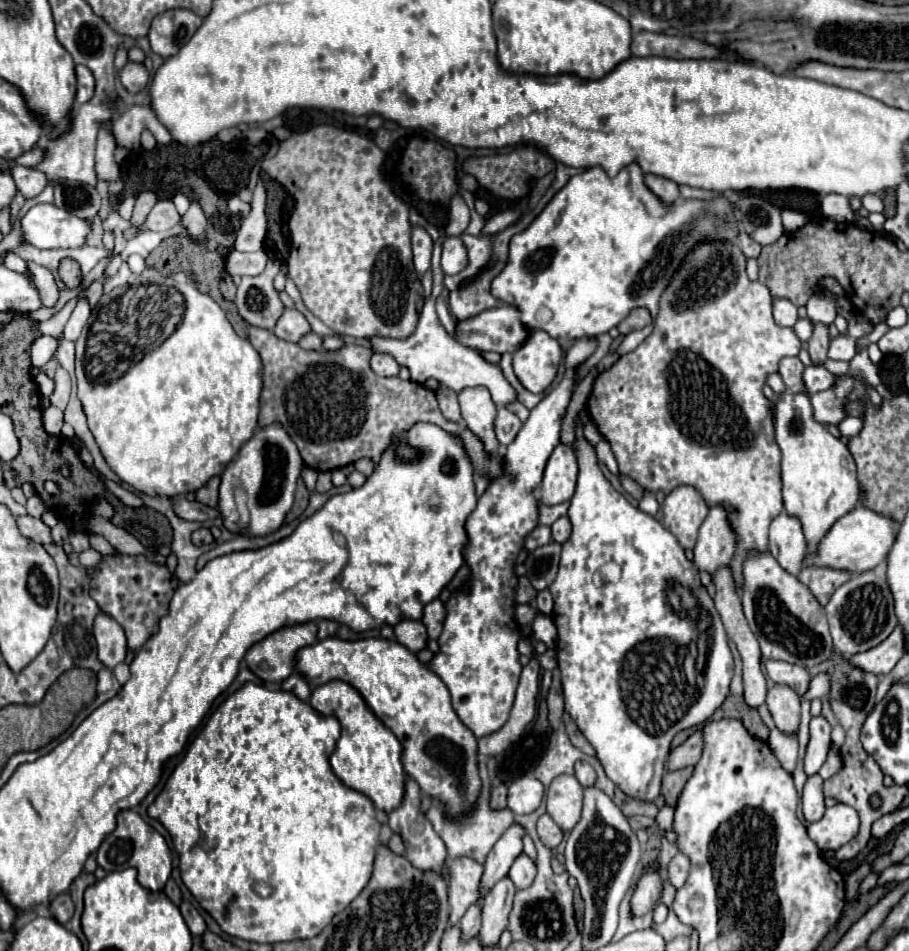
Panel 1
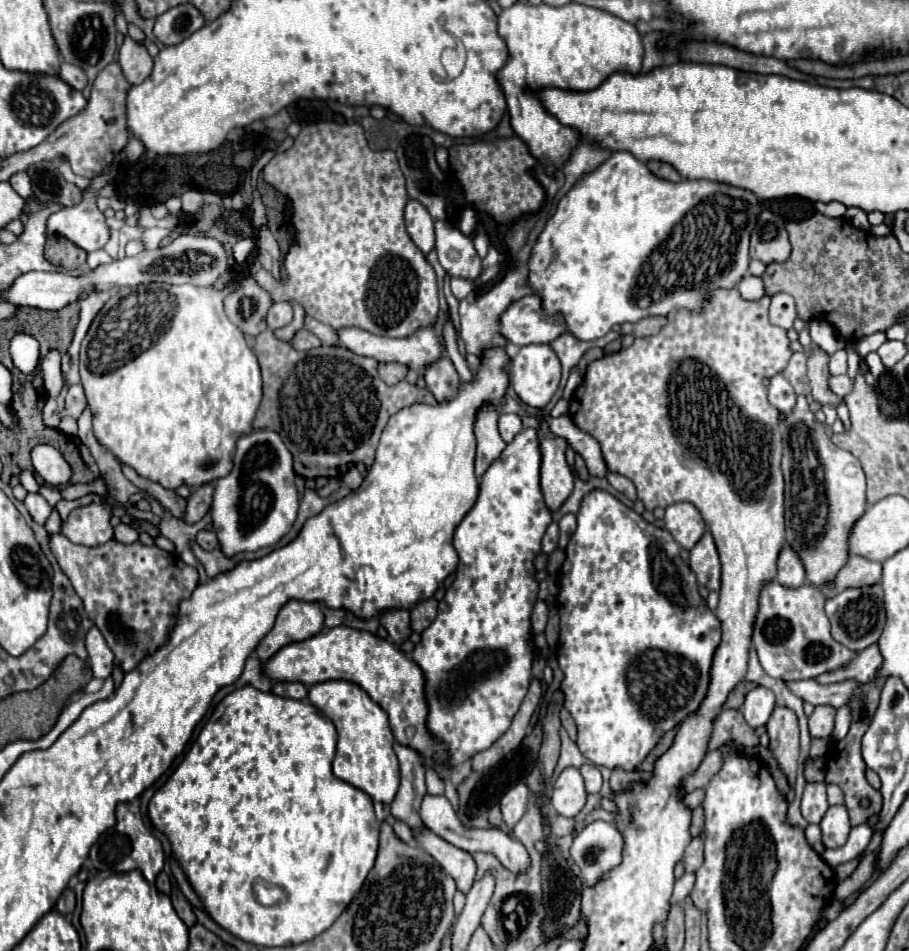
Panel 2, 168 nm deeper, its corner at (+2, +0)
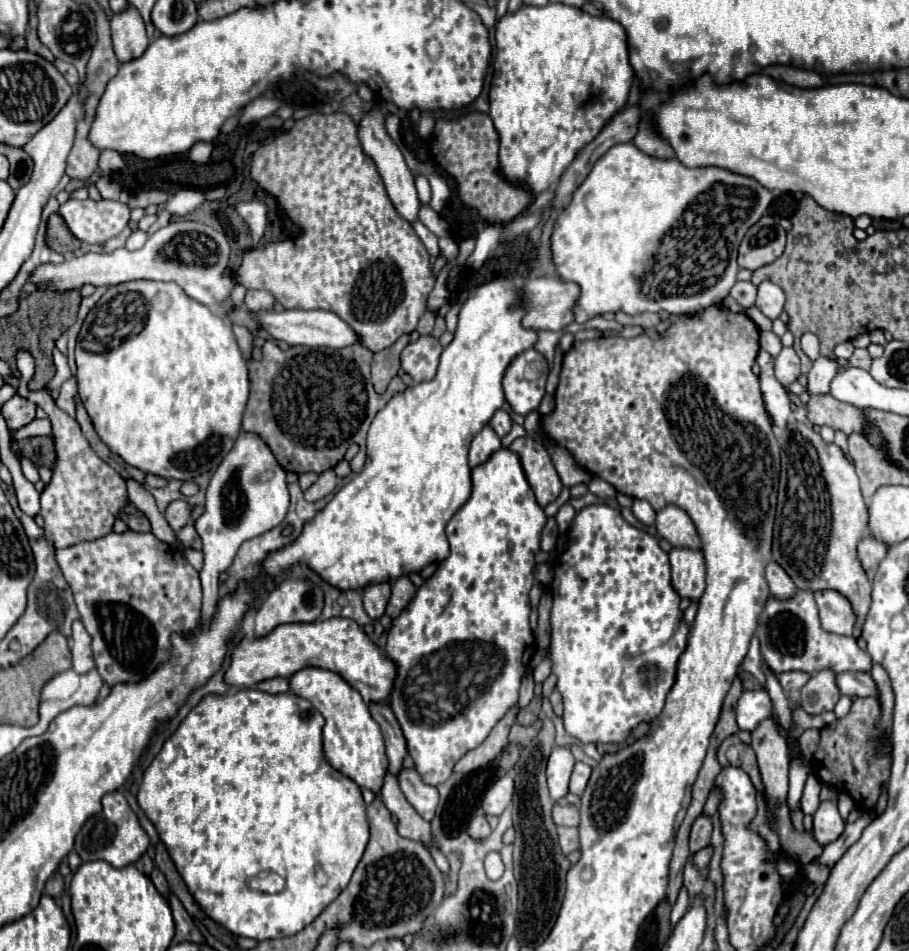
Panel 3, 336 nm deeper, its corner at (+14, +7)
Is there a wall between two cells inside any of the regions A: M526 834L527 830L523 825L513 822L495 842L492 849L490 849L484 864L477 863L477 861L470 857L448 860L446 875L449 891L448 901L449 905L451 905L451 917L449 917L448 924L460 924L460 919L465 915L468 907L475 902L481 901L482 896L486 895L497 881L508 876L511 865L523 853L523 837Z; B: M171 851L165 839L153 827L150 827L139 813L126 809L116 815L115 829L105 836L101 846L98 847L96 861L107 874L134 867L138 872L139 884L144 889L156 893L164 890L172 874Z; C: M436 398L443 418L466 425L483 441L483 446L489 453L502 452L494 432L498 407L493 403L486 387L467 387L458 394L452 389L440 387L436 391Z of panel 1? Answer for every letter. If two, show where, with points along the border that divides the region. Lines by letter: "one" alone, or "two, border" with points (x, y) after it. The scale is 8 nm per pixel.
A: two, border (484, 864), (479, 885), (482, 895)
B: one
C: two, border (457, 394), (456, 399), (463, 422)

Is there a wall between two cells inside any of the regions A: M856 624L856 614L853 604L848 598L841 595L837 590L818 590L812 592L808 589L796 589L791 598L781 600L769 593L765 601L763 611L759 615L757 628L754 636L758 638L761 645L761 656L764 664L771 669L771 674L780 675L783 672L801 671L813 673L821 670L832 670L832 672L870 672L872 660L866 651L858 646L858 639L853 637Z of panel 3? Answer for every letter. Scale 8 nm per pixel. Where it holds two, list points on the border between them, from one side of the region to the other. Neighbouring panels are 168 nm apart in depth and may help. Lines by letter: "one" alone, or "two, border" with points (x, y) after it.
A: two, border (814, 593), (813, 598), (820, 625), (827, 631), (852, 637)

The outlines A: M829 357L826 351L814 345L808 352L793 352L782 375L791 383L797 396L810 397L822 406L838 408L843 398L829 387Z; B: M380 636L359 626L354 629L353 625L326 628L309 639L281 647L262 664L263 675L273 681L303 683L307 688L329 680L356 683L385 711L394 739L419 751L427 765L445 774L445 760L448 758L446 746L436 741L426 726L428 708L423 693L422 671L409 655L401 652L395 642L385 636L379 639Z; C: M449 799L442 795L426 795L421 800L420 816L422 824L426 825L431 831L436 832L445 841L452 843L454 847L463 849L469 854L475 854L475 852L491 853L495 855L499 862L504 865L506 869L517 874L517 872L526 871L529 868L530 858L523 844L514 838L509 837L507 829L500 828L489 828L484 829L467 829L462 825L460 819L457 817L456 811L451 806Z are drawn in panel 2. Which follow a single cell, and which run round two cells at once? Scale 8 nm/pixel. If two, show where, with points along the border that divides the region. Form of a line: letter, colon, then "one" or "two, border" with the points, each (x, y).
A: two, border (808, 352), (806, 354), (806, 375), (809, 381), (810, 396)
B: one
C: one

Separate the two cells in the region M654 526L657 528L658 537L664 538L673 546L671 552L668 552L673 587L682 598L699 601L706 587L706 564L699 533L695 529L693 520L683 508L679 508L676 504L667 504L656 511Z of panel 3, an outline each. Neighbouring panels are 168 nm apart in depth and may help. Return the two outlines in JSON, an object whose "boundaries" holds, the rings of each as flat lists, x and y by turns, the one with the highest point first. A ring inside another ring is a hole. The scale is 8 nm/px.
{"boundaries":[[[667,504,661,510,656,511,654,526,657,528,658,537,670,542,674,548,701,547,699,533,695,529,693,520,683,508,679,508,676,504]],[[673,547,668,555,673,587,679,596,699,601,706,587,706,564,702,547]]]}

